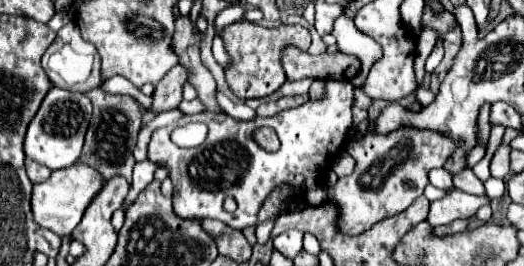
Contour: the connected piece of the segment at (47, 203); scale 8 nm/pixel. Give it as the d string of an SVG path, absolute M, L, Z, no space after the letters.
M75 163L75 167L53 171L47 181L33 185L31 211L33 211L35 223L39 227L45 227L57 233L59 237L71 235L71 231L79 225L83 211L87 209L91 199L97 195L97 191L103 187L103 183L105 183L103 177L93 167L87 167L83 163Z

